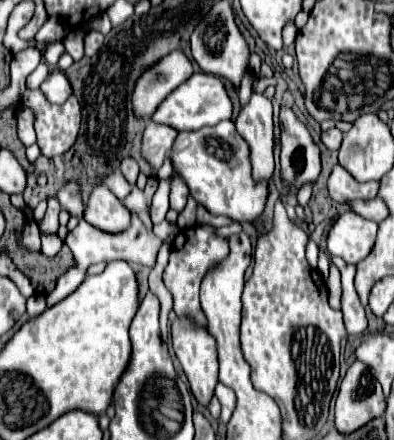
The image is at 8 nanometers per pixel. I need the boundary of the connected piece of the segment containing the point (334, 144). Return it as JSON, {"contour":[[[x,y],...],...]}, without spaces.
{"contour":[[[330,128],[326,132],[322,132],[322,142],[326,144],[328,150],[338,150],[342,146],[342,132],[338,128]]]}

